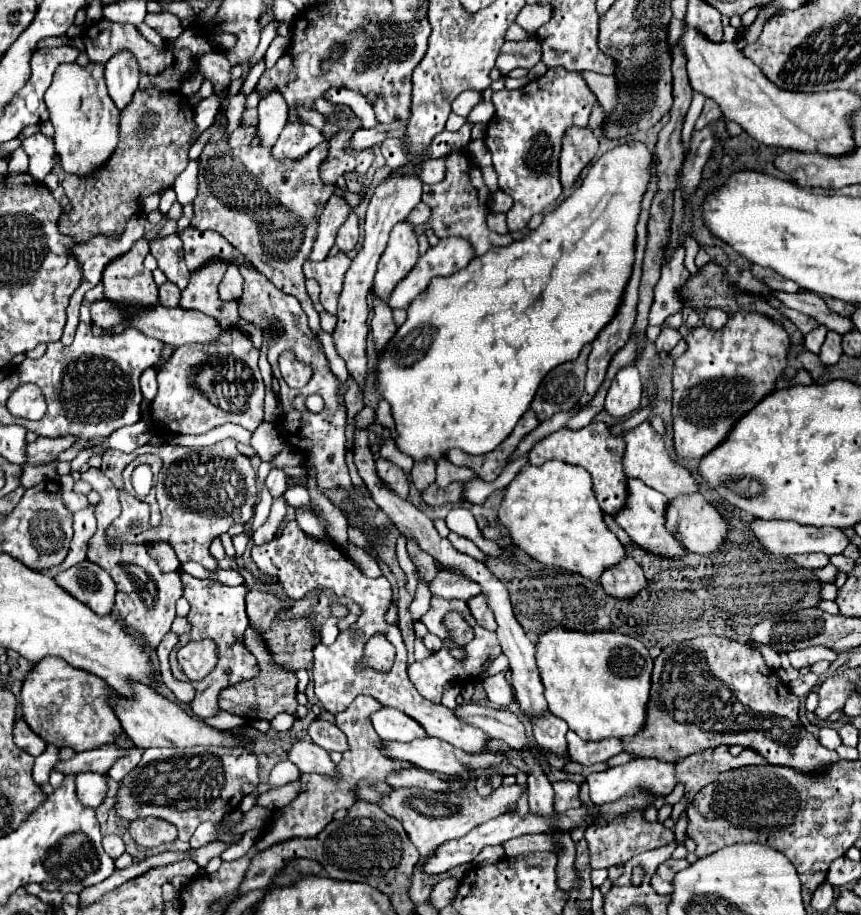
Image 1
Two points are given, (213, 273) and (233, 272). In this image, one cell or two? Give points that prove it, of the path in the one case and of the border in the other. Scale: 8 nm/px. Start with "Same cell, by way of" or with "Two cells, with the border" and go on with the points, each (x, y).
Two cells, with the border (231, 265), (227, 269), (227, 272), (225, 273), (223, 280), (220, 282), (218, 290), (220, 298), (223, 299), (223, 301), (238, 300)

